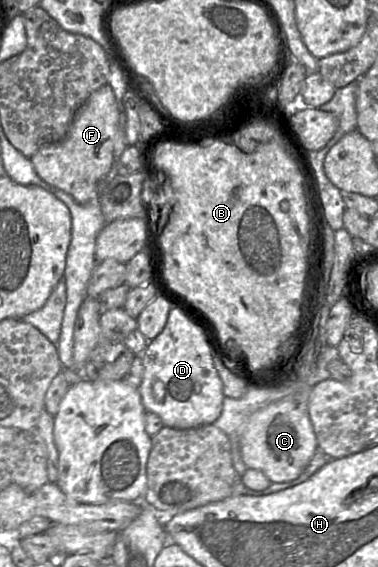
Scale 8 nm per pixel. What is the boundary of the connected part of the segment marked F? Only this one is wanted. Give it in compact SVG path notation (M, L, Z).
M106 84L93 92L77 110L62 141L43 145L30 158L36 173L43 181L68 193L80 204L98 197L97 183L112 166L117 123L117 102L111 86Z

